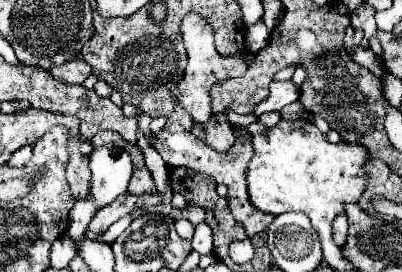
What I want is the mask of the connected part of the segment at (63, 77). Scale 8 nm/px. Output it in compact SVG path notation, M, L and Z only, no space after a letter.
M72 59L72 61L66 61L64 65L52 69L50 73L52 73L52 77L56 77L56 81L62 81L66 85L82 85L90 77L92 69L84 59Z

